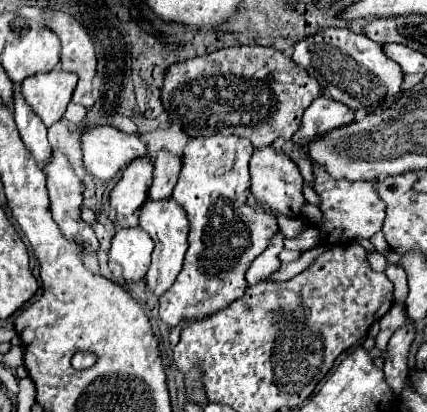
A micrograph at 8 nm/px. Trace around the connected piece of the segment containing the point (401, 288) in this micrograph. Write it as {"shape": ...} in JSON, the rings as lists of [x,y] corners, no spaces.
{"shape":[[[388,265],[386,277],[394,283],[394,303],[404,307],[404,301],[406,301],[408,295],[408,283],[404,269],[400,269],[396,265]]]}

